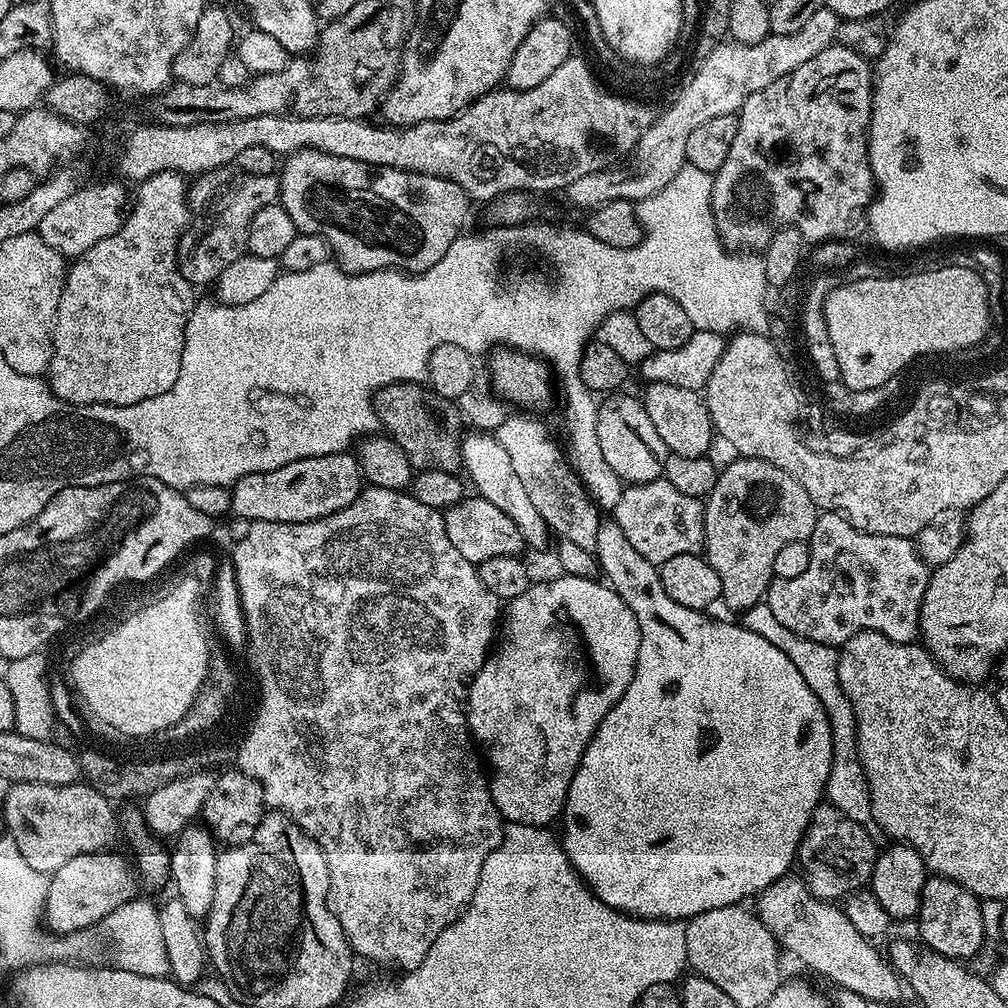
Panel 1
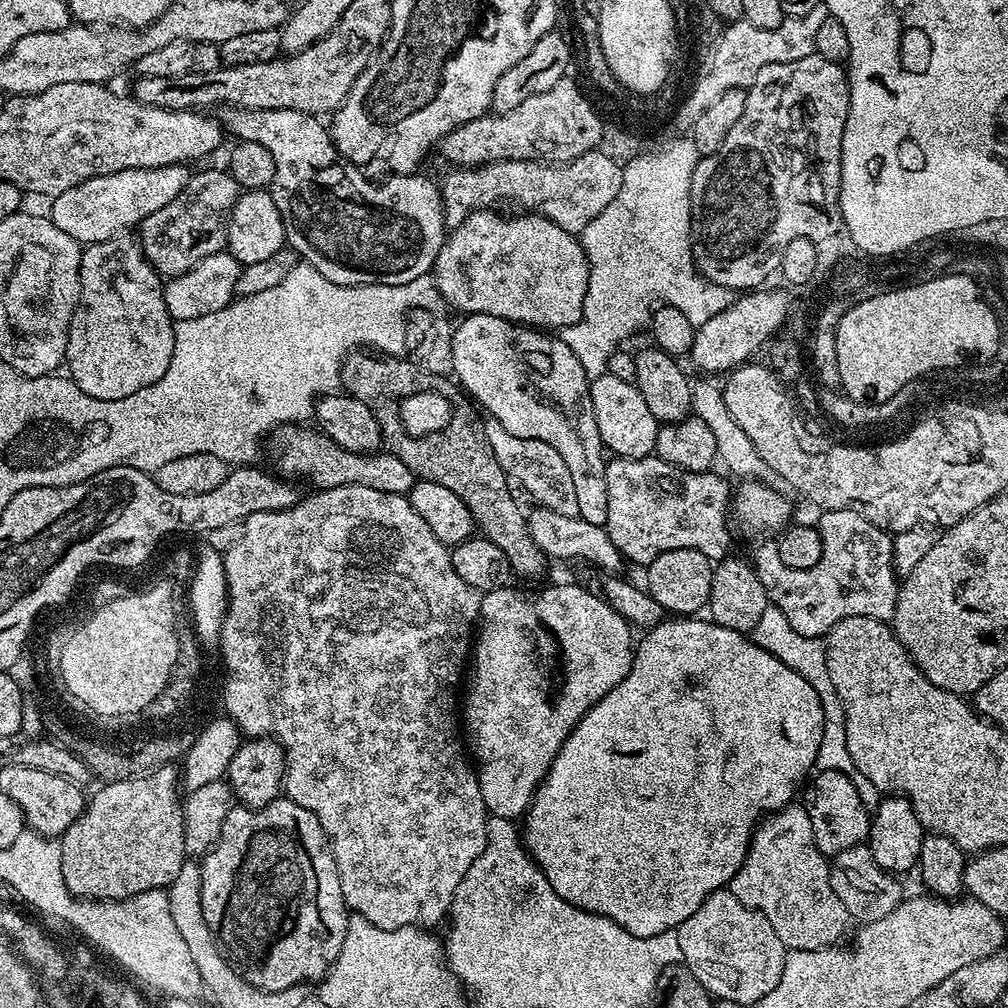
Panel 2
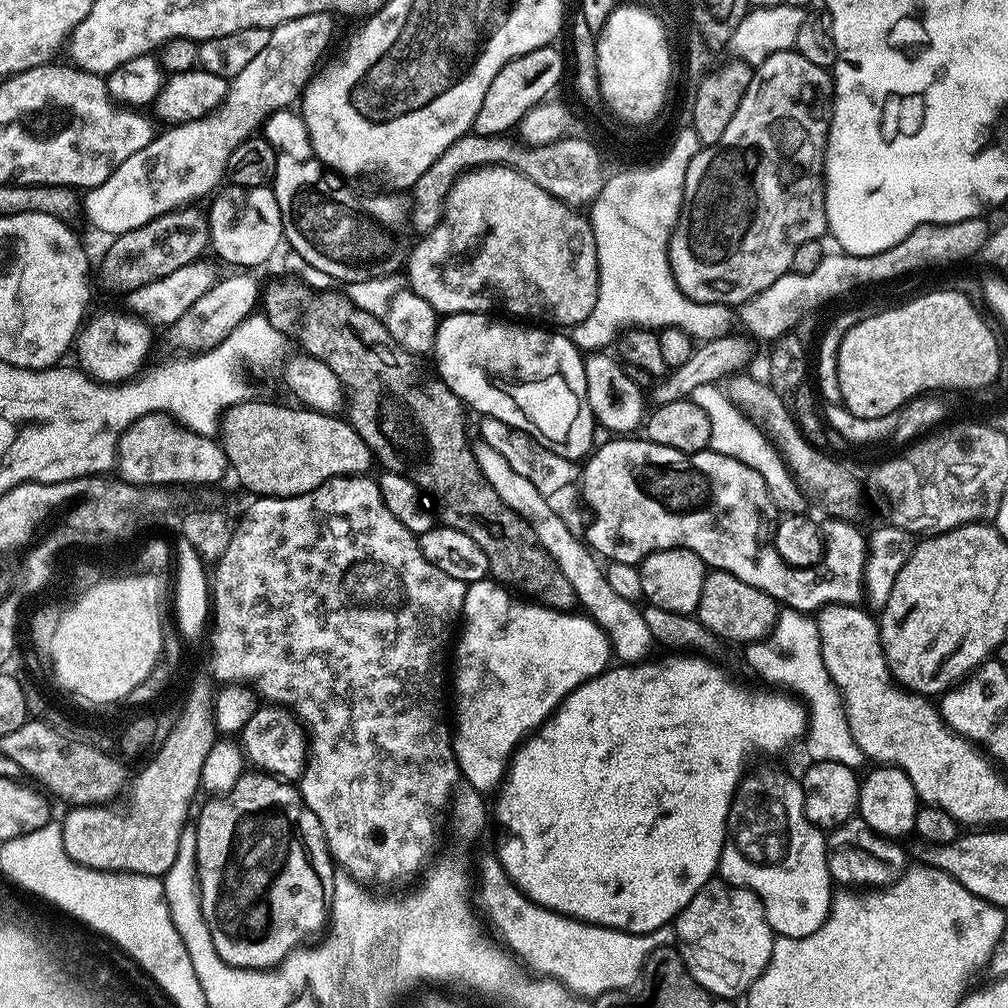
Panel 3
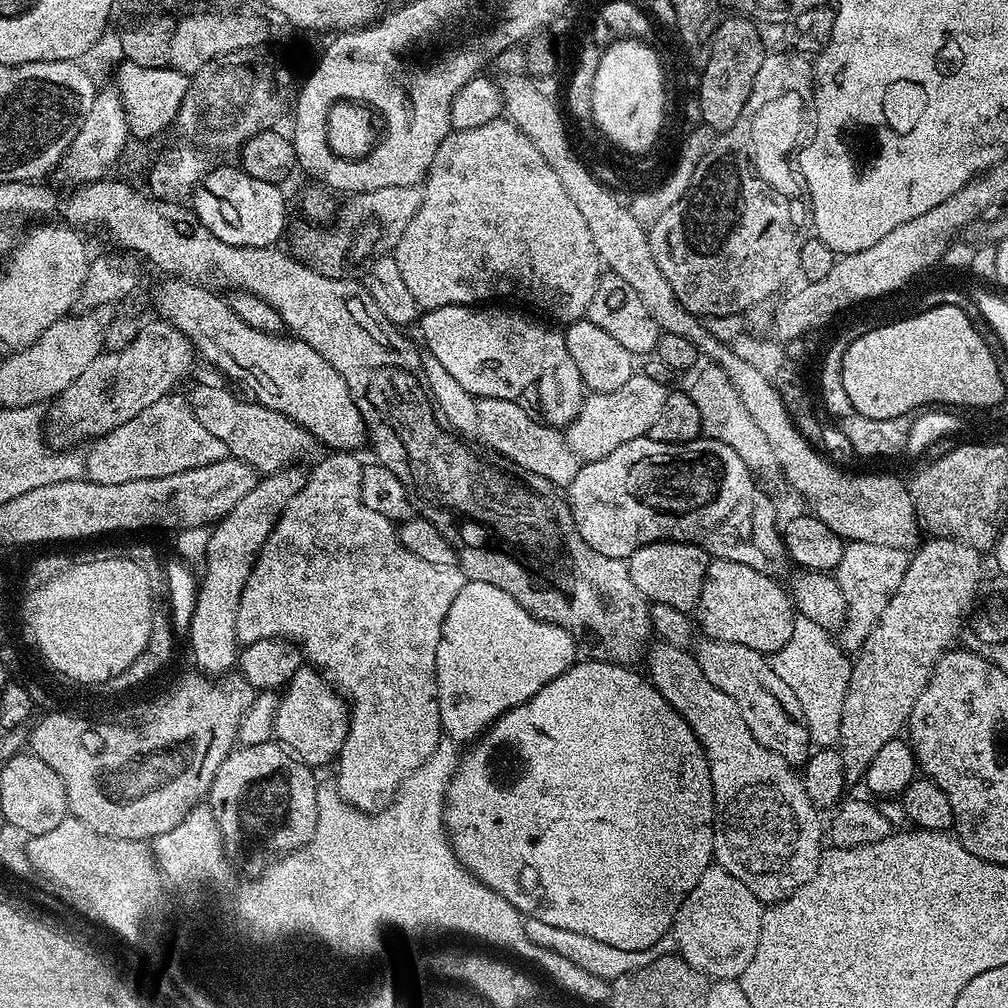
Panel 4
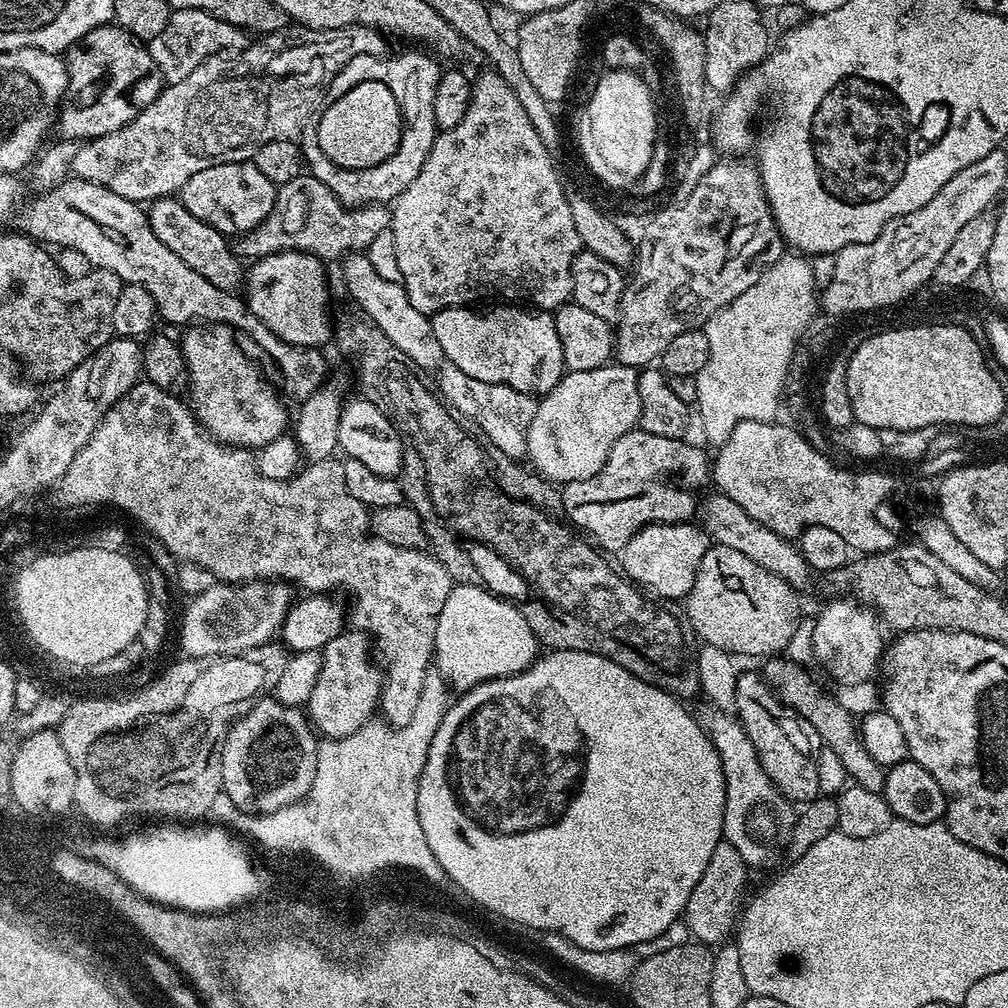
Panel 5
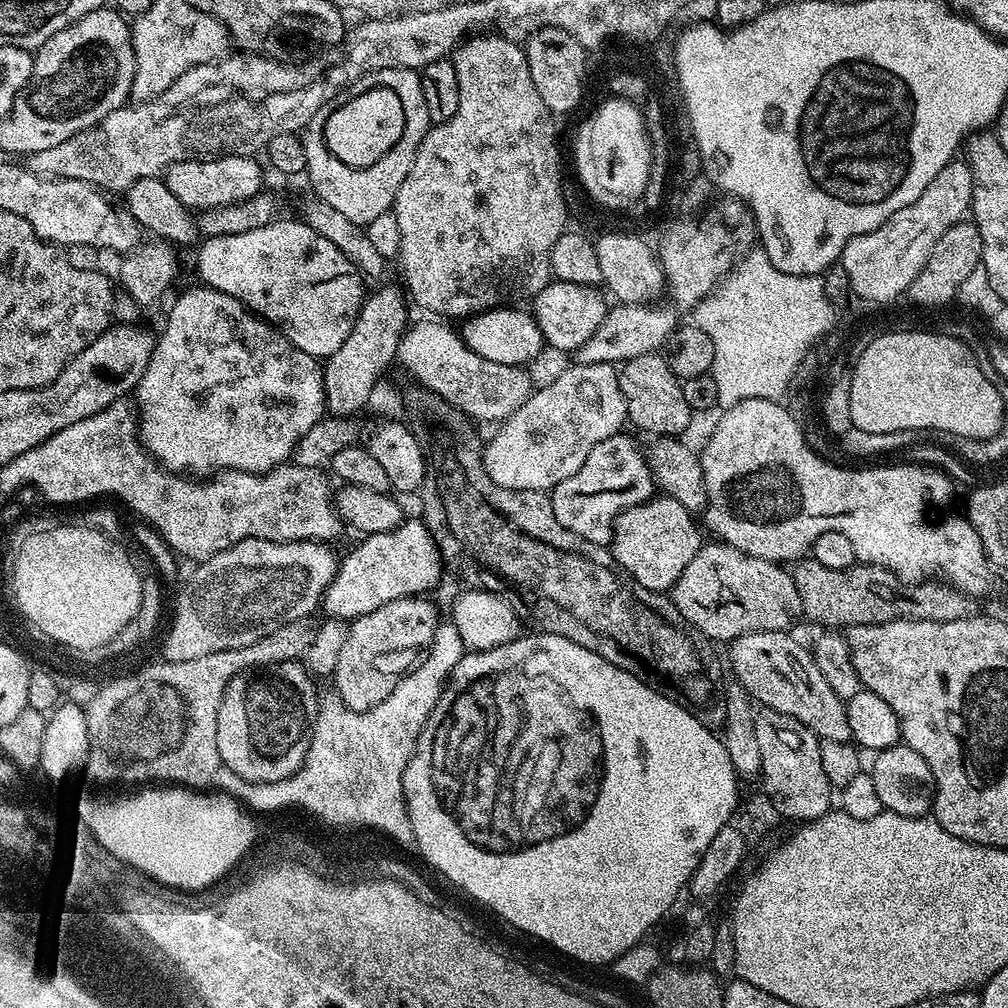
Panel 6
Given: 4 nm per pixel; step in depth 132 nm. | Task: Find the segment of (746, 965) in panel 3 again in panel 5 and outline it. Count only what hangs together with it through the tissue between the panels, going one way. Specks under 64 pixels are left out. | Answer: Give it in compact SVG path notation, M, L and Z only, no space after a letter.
M726 842L714 846L714 854L710 854L710 862L706 862L706 870L702 870L702 878L698 878L698 886L690 890L690 898L684 907L682 920L683 923L688 923L693 941L709 946L719 946L733 935L738 917L742 912L740 895L744 892L744 883L747 882L748 875L750 875L750 869L744 863L742 854L734 850L734 846Z

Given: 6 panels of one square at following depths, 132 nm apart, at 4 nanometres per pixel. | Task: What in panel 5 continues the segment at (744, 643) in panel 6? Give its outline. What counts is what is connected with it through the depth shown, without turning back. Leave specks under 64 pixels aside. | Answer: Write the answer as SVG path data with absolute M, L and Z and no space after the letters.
M768 658L763 664L762 675L769 688L782 703L793 708L806 722L810 722L810 726L814 726L823 747L834 750L834 754L842 758L842 766L846 766L851 783L866 786L866 790L883 793L885 769L874 762L870 754L866 754L866 746L858 735L857 721L852 721L851 714L838 701L831 700L826 693L820 692L819 686L812 681L811 674L804 669L807 667L801 666L797 661L791 658Z

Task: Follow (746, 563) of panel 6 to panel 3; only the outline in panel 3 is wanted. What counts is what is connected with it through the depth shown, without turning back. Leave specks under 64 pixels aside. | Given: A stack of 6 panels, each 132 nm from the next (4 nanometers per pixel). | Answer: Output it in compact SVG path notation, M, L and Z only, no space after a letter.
M709 571L702 582L702 598L698 598L695 617L721 641L737 640L740 646L762 640L776 625L778 605L762 590L734 578L729 572Z

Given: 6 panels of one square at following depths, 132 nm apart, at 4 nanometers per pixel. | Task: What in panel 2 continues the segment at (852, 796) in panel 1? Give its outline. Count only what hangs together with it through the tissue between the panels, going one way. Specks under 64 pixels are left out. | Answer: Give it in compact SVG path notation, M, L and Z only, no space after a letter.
M771 606L762 610L762 618L758 618L758 626L754 626L750 639L758 646L762 646L762 650L774 654L774 658L778 658L787 668L802 674L802 678L806 678L806 682L810 682L810 686L814 686L815 692L818 693L824 711L824 729L822 730L822 746L818 746L816 755L816 768L822 772L838 770L846 774L846 778L854 782L854 790L858 790L862 802L869 806L875 805L878 793L874 782L870 782L870 778L866 778L866 774L862 774L862 770L854 766L854 758L850 758L850 750L846 750L846 714L838 698L838 690L834 690L834 682L830 682L830 670L826 670L828 654L825 641L815 636L798 634L798 630L794 630L794 626L786 622L786 614L782 614L780 608Z

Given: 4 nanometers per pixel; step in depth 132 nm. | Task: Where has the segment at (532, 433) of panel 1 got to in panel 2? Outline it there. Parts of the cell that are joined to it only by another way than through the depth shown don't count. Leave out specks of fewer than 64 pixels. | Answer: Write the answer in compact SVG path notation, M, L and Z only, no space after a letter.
M491 418L484 420L484 433L490 442L490 450L494 450L494 458L502 466L505 476L516 480L536 499L541 508L549 508L558 514L578 516L578 501L574 498L574 481L570 478L570 470L566 470L566 462L562 462L562 454L541 440L518 438L518 434L510 434L506 426L502 426Z

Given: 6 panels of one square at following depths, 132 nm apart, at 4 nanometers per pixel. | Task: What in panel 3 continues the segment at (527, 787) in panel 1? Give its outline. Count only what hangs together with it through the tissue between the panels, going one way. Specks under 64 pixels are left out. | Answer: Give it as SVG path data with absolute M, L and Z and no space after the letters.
M491 578L467 585L462 627L455 641L456 724L454 720L452 749L463 783L482 794L499 789L512 753L526 737L539 729L579 684L585 684L599 672L605 671L610 664L608 656L610 660L613 655L607 634L592 621L591 616L575 616L572 610L546 608L542 604L515 598L520 599L505 585L497 584Z

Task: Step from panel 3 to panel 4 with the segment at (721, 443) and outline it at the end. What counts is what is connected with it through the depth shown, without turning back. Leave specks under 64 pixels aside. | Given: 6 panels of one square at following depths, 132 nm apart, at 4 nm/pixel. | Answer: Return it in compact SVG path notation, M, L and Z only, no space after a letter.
M708 366L708 369L693 382L690 387L692 400L698 406L698 414L702 421L702 432L705 437L720 440L726 446L733 448L739 454L748 467L753 470L759 468L772 468L772 450L767 444L762 430L753 422L746 406L739 400L723 369L717 366Z

